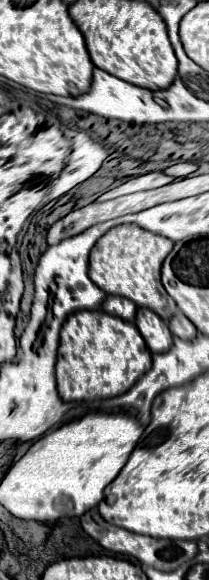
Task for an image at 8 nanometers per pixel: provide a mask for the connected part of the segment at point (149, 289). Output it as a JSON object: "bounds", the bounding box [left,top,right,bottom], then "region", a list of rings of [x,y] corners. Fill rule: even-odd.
{"bounds":[90,224,176,322],"region":[[[122,224],[108,230],[92,248],[90,254],[90,280],[96,282],[106,294],[118,294],[130,298],[140,308],[150,308],[164,322],[168,322],[176,314],[176,302],[168,296],[160,282],[160,268],[168,252],[172,250],[172,240],[152,234],[134,224]]]}

